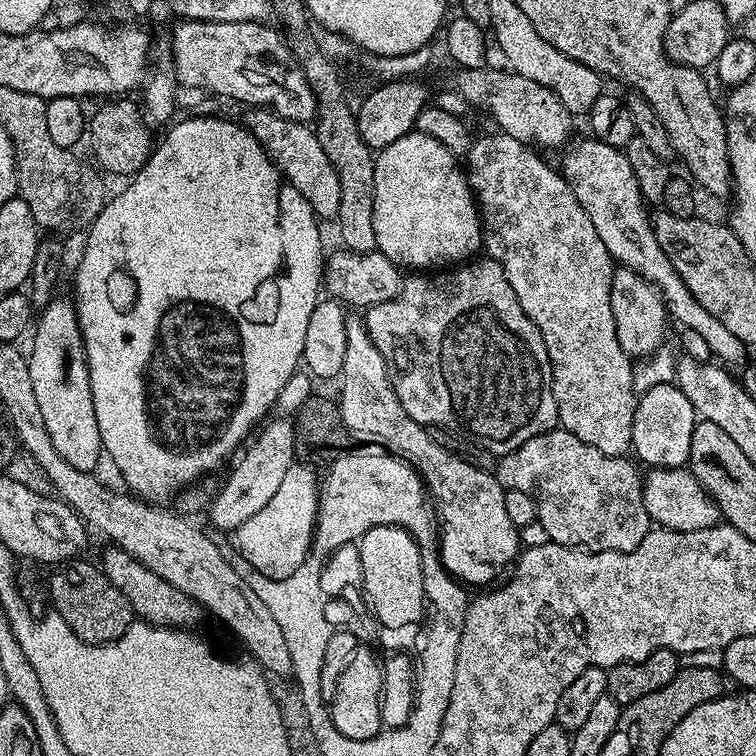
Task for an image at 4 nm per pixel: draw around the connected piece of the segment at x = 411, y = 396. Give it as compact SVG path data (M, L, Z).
M491 258L473 259L435 274L412 274L400 293L376 304L362 319L392 378L402 410L425 426L442 426L476 441L496 457L518 450L522 442L551 432L560 422L552 389L546 342L522 310L502 266Z

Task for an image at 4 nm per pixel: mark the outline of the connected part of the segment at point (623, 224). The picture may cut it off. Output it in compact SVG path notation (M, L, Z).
M595 138L587 139L577 139L567 145L563 153L562 175L574 198L578 198L582 210L586 210L590 222L594 222L594 230L598 230L598 238L602 238L613 261L634 270L643 280L654 285L656 291L664 297L669 317L675 323L677 320L684 328L698 330L698 334L702 334L710 346L713 357L718 358L721 365L733 366L738 363L746 353L746 345L734 338L734 334L730 334L730 330L726 330L726 326L722 326L722 322L718 322L718 318L714 318L714 314L710 314L710 310L706 310L706 306L702 306L702 302L698 302L698 298L686 290L686 282L682 282L678 270L674 270L666 258L662 246L658 246L658 238L652 229L653 217L650 212L648 216L649 209L640 193L638 178L634 178L630 158L626 158L624 148L615 148Z

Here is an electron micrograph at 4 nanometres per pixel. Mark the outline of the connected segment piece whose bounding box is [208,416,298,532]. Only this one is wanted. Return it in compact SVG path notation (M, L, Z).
M281 417L274 422L267 421L261 427L262 432L260 434L258 432L249 443L250 448L231 472L220 492L216 496L213 495L208 515L210 514L211 522L218 529L234 532L247 519L258 514L258 511L274 498L274 493L279 489L283 477L290 470L290 466L295 464L298 432L291 419Z

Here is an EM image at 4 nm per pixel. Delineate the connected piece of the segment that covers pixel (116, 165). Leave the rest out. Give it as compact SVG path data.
M112 98L101 104L104 105L93 116L91 113L86 124L86 132L90 140L92 136L92 152L96 155L97 160L95 163L105 173L113 172L116 176L131 178L140 172L142 166L152 157L154 151L153 129L144 118L141 105L137 101L135 104L132 98Z

